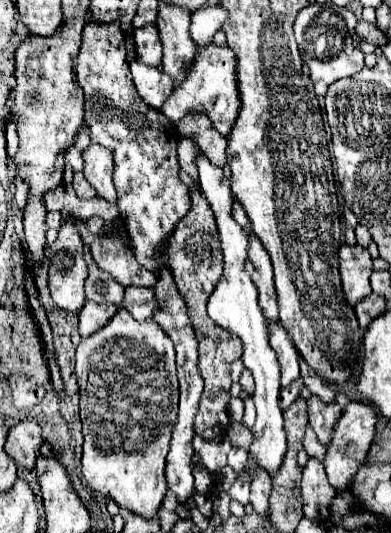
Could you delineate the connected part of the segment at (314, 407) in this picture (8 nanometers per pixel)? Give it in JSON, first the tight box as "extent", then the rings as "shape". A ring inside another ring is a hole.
{"extent":[308,395,342,443],"shape":[[[310,395],[308,397],[308,421],[314,429],[314,433],[318,435],[320,443],[328,443],[332,433],[334,433],[334,425],[340,417],[342,409],[338,403],[324,403],[320,397]]]}

